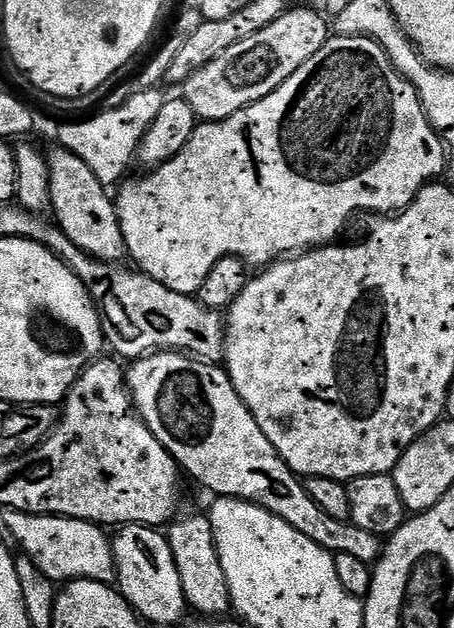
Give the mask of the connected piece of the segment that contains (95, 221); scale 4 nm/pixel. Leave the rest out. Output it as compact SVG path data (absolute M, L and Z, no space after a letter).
M54 146L54 151L48 152L49 161L49 200L51 211L54 211L57 226L91 256L104 263L120 264L126 258L125 238L123 229L119 225L117 216L117 204L111 198L110 192L87 169L84 161L79 161L75 153L71 153L66 147Z

